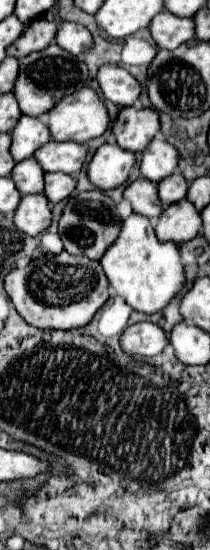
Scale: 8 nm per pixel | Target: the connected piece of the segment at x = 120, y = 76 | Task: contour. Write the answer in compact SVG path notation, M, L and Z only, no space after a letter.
M106 64L98 72L98 82L104 92L104 98L118 106L132 106L142 92L140 82L122 66Z

